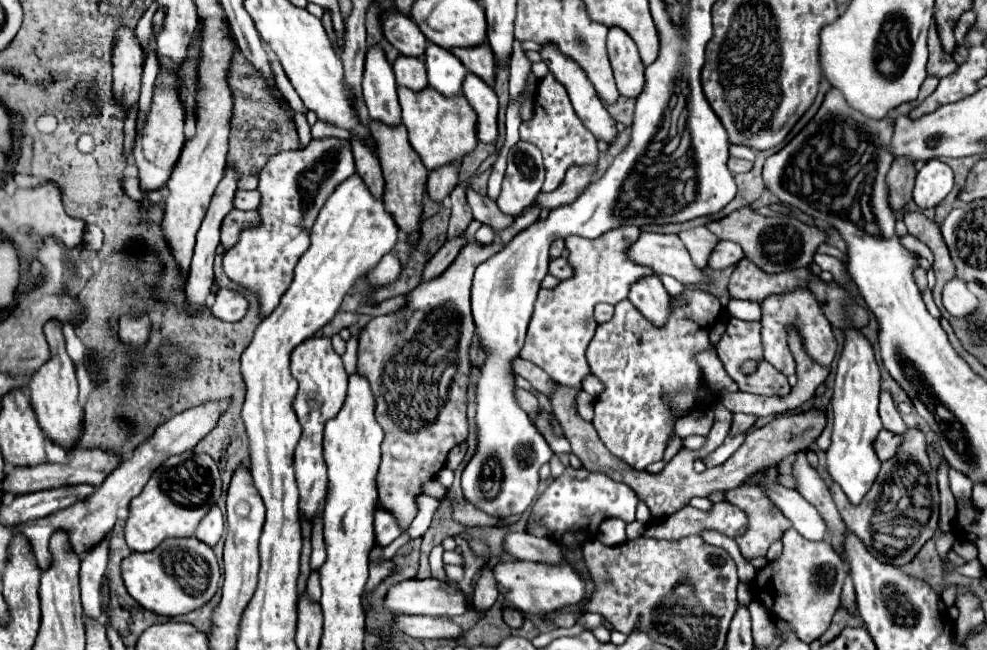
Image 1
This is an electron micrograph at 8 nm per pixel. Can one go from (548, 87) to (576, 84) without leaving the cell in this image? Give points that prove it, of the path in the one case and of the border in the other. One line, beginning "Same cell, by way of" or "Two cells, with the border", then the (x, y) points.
Two cells, with the border (549, 72), (567, 89), (577, 116), (581, 119), (583, 126), (598, 141)

